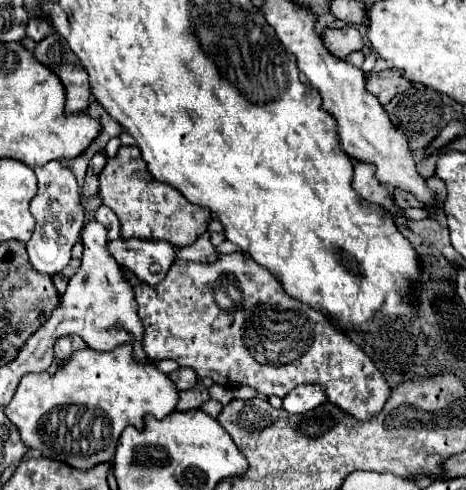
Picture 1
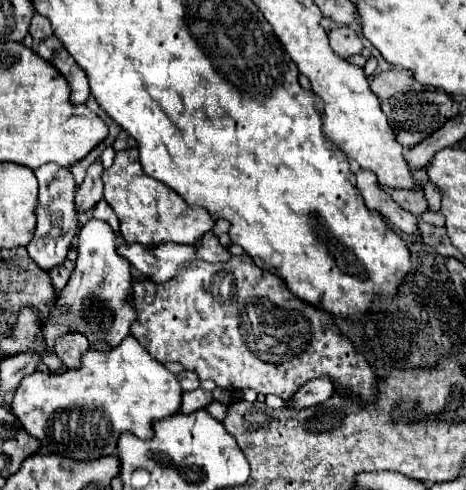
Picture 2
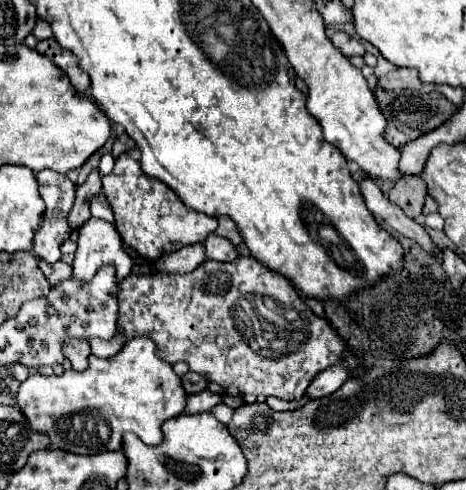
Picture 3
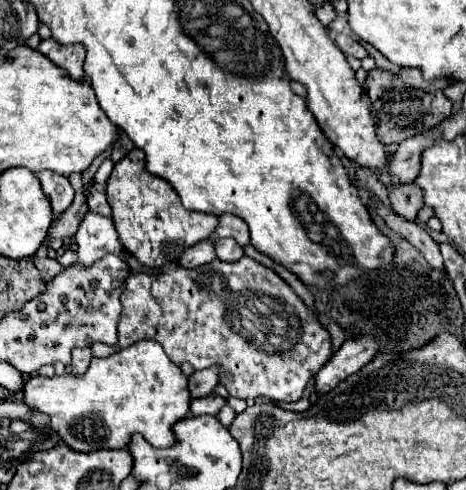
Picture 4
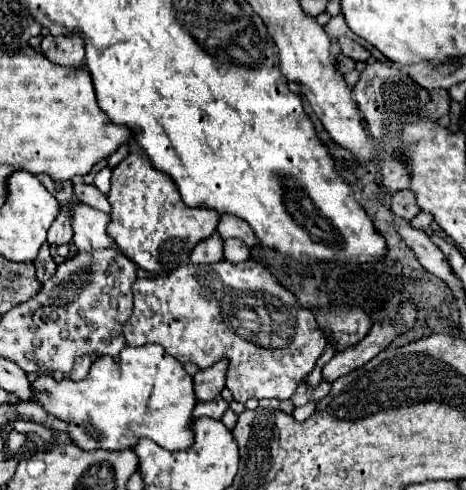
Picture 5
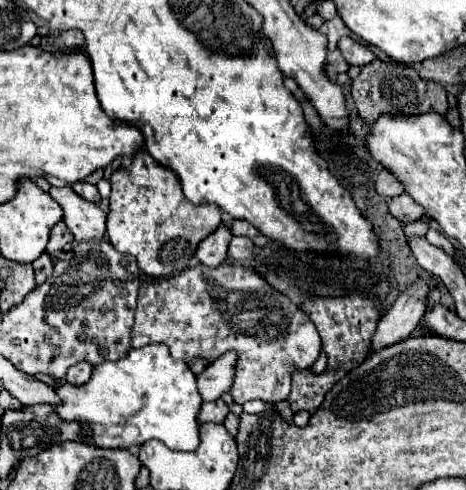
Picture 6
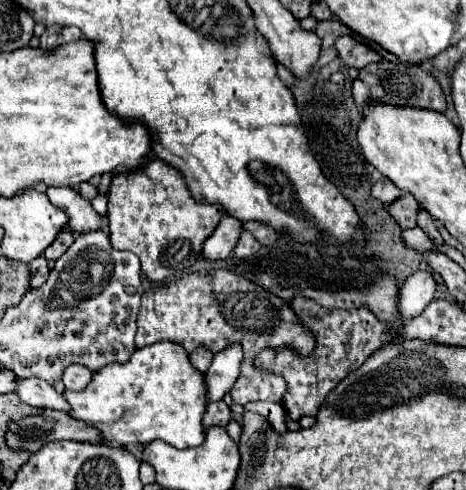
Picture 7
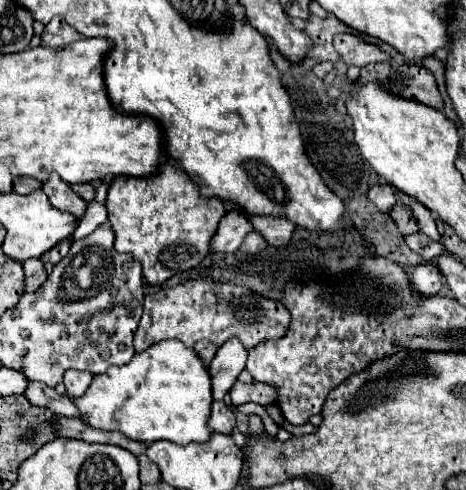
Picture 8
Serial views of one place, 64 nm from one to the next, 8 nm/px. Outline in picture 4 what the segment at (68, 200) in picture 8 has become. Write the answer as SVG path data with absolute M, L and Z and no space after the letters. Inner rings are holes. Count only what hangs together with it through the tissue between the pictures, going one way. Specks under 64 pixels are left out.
M98 212L84 214L74 234L74 240L78 244L78 262L84 266L104 258L110 252L126 260L126 254L122 250L122 244L118 242L118 234L114 230L112 218L106 218Z

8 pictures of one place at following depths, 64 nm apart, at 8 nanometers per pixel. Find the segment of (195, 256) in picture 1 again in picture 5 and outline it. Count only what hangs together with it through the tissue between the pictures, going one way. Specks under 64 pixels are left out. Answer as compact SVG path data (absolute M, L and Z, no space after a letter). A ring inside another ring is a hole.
M228 238L224 242L224 260L228 260L228 262L244 262L248 258L250 258L250 248L244 242L240 242L236 238Z

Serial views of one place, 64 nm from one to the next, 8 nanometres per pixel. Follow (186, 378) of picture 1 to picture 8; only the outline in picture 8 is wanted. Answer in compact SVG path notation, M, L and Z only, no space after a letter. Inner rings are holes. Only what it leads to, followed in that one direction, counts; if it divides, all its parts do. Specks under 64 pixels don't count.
M238 338L226 340L218 348L214 360L210 362L214 400L222 400L224 394L232 388L232 384L238 378L238 374L246 366L246 354L248 352L246 352L246 348L242 346L242 342Z

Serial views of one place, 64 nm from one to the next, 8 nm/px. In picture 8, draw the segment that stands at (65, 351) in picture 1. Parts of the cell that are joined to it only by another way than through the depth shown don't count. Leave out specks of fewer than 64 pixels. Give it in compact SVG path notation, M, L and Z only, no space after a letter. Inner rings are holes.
M68 370L68 372L64 374L64 384L66 384L68 396L70 396L70 398L80 398L80 396L88 390L88 386L90 386L92 378L94 378L94 376L92 376L92 372Z

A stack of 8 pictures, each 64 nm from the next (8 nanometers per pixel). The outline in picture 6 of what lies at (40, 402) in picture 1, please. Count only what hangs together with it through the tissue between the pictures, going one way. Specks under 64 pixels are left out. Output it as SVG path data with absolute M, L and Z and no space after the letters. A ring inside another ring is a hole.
M166 344L132 348L124 360L96 366L88 384L62 384L56 394L62 398L56 412L64 420L82 422L92 432L94 446L128 450L152 438L162 440L170 450L194 450L200 444L198 412L202 396L196 388L196 376L184 360L170 356Z

